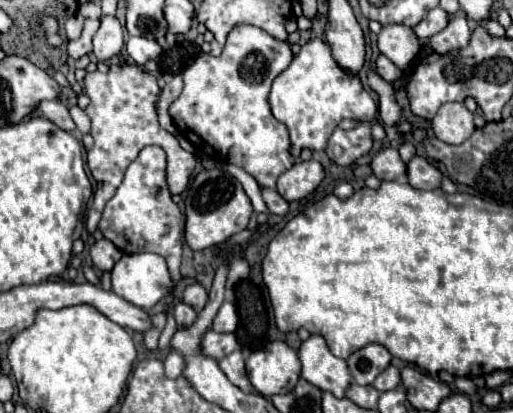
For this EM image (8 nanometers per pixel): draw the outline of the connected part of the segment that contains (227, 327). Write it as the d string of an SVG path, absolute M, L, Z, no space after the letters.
M222 303L222 307L218 309L214 321L212 321L212 329L216 333L234 333L238 325L238 317L236 317L236 309L232 303Z

